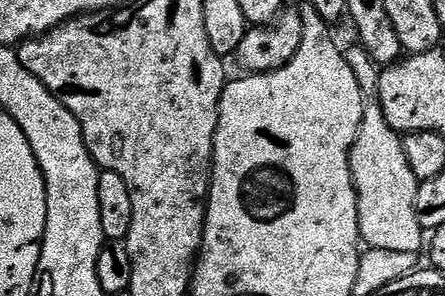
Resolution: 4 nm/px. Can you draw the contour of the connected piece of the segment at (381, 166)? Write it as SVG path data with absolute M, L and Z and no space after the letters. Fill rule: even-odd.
M360 45L346 46L344 52L347 65L351 65L351 73L355 73L355 81L359 81L365 102L363 121L349 154L353 184L357 190L361 238L364 246L369 249L418 254L427 239L415 213L419 181L415 173L411 173L411 165L407 165L407 156L401 144L402 136L393 131L391 125L387 125L387 117L383 117L383 109L377 102L378 64Z

